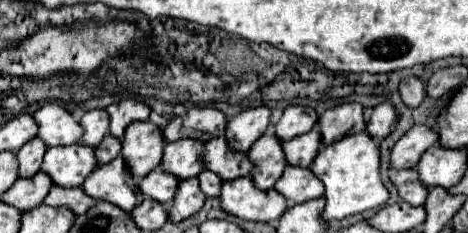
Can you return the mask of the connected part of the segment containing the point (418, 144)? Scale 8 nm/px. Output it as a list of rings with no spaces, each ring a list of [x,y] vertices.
[[[416,125],[402,135],[390,151],[390,169],[414,169],[420,155],[438,141],[438,133],[430,127]]]

